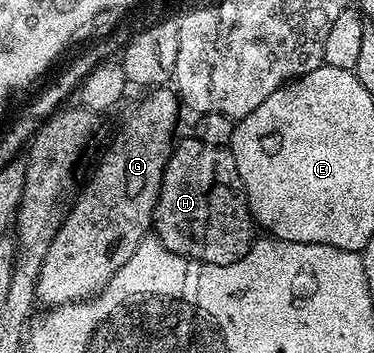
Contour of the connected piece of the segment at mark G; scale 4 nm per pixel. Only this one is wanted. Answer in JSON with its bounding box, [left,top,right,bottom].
[36,87,182,307]

